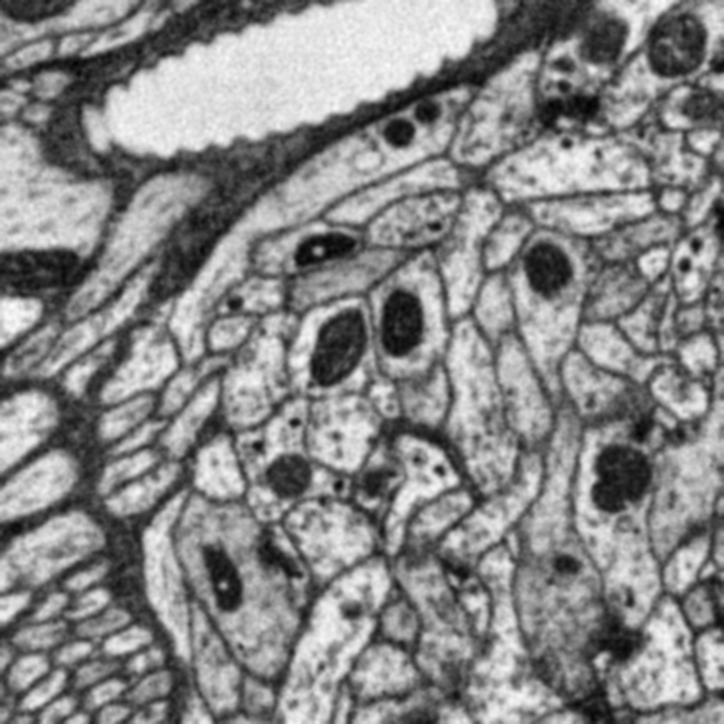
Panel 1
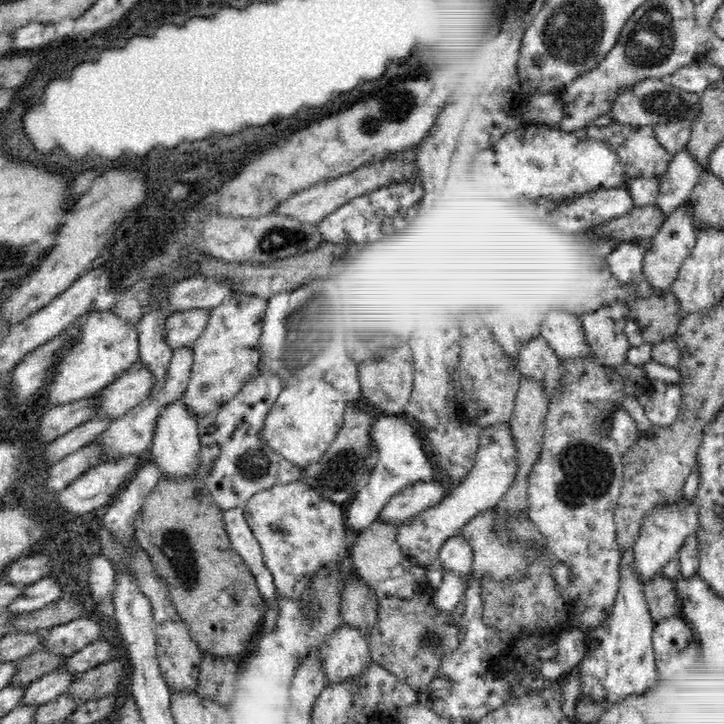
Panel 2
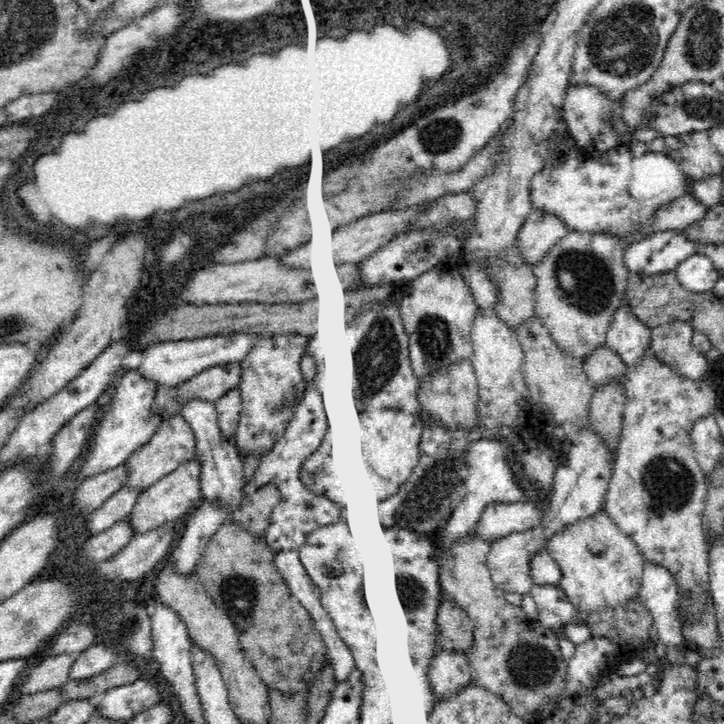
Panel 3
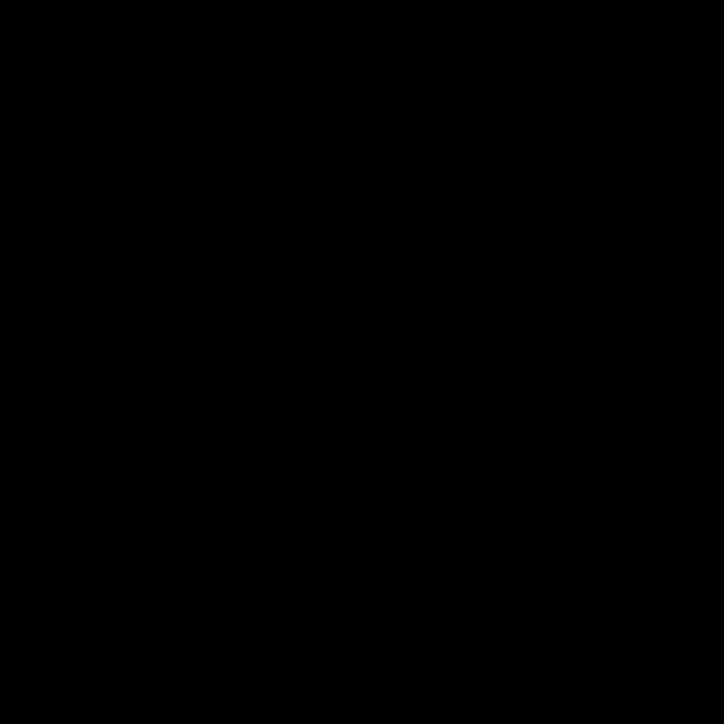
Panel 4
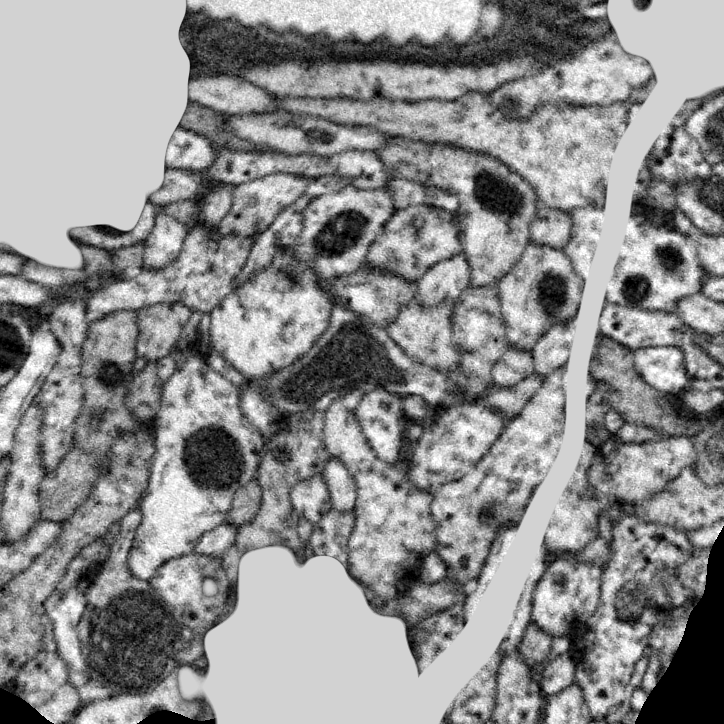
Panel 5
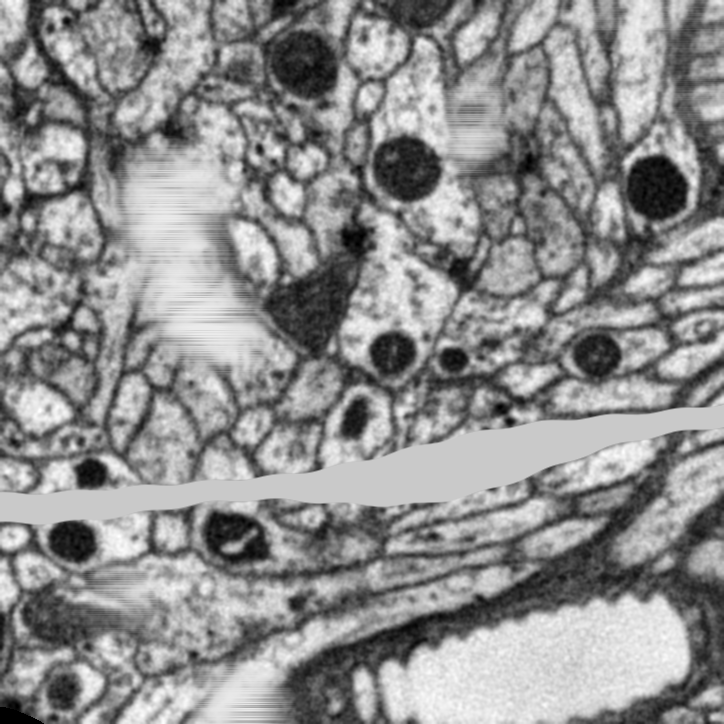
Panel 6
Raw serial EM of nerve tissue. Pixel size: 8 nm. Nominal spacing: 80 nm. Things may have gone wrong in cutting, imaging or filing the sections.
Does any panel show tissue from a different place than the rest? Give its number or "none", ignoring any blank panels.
none

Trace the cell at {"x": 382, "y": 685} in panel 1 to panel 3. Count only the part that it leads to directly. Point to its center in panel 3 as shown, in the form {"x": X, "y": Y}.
{"x": 449, "y": 671}

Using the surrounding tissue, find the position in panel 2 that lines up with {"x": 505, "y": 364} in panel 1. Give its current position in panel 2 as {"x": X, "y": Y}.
{"x": 472, "y": 359}

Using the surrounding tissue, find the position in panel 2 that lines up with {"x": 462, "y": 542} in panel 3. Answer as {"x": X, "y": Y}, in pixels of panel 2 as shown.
{"x": 375, "y": 512}

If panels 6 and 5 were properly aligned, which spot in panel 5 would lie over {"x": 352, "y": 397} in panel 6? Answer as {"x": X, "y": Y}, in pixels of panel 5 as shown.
{"x": 340, "y": 250}

